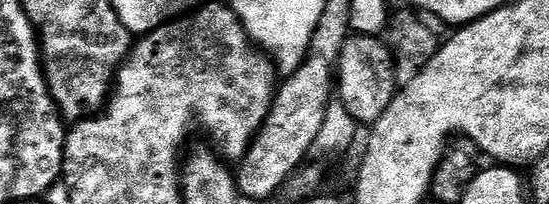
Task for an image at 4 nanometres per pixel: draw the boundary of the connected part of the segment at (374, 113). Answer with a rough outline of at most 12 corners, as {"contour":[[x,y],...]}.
{"contour":[[351,35],[337,64],[339,101],[372,126],[398,91],[380,36]]}

